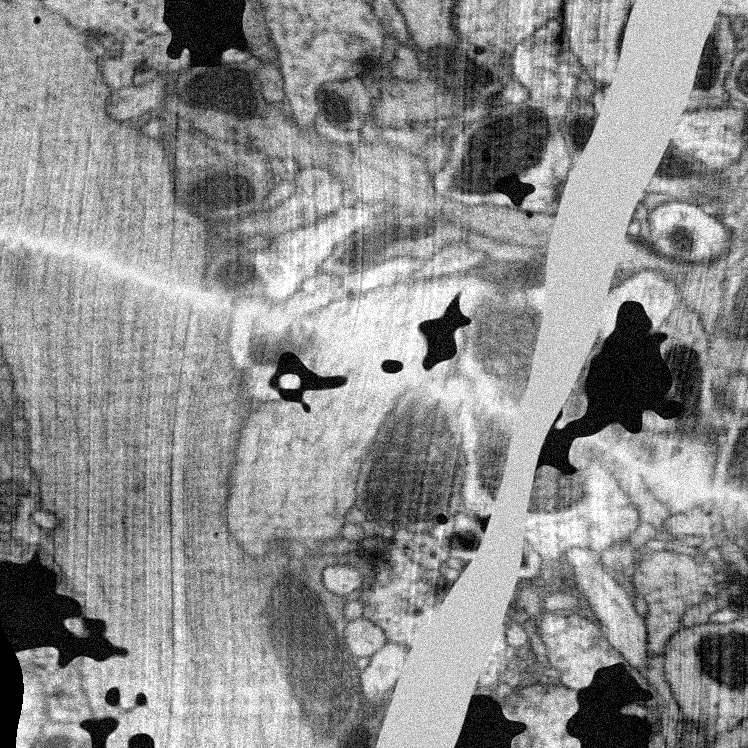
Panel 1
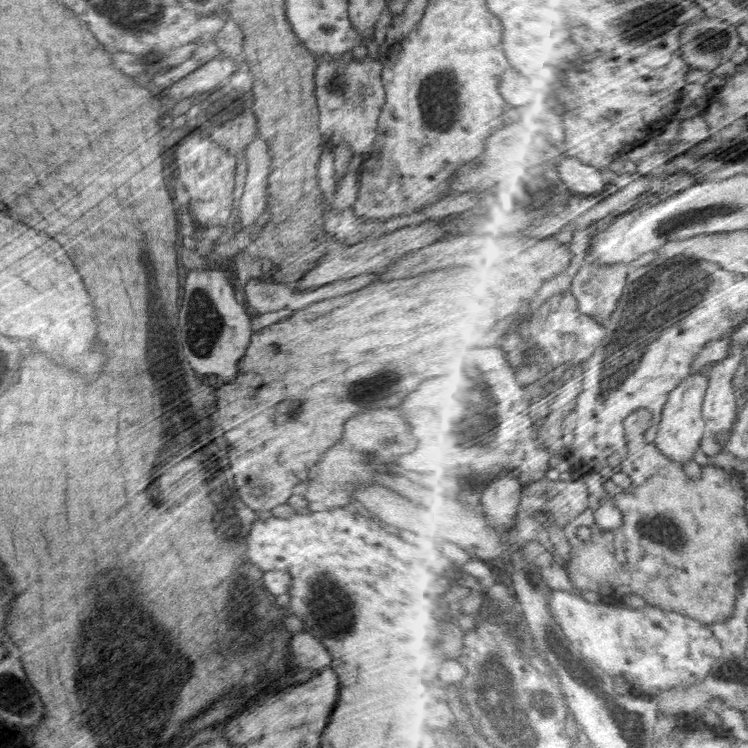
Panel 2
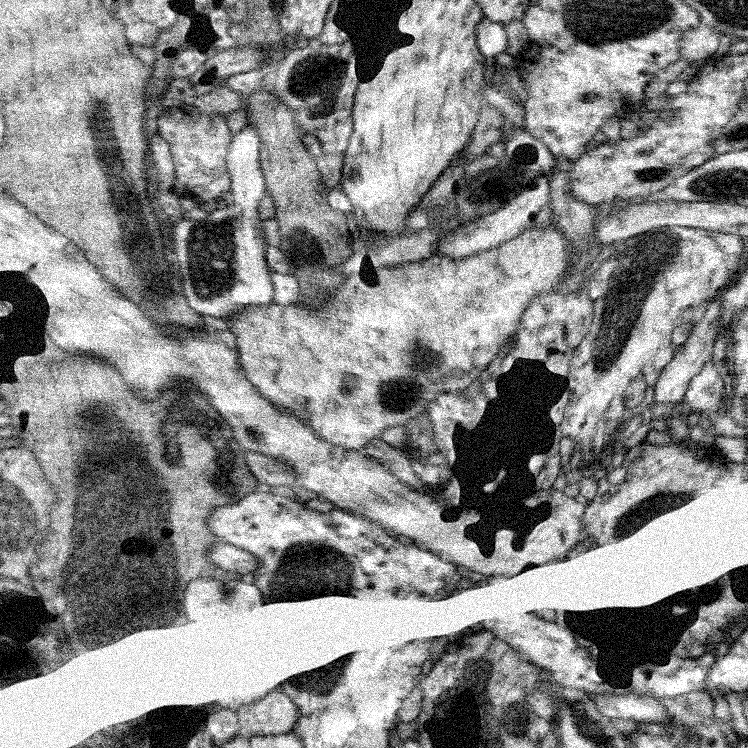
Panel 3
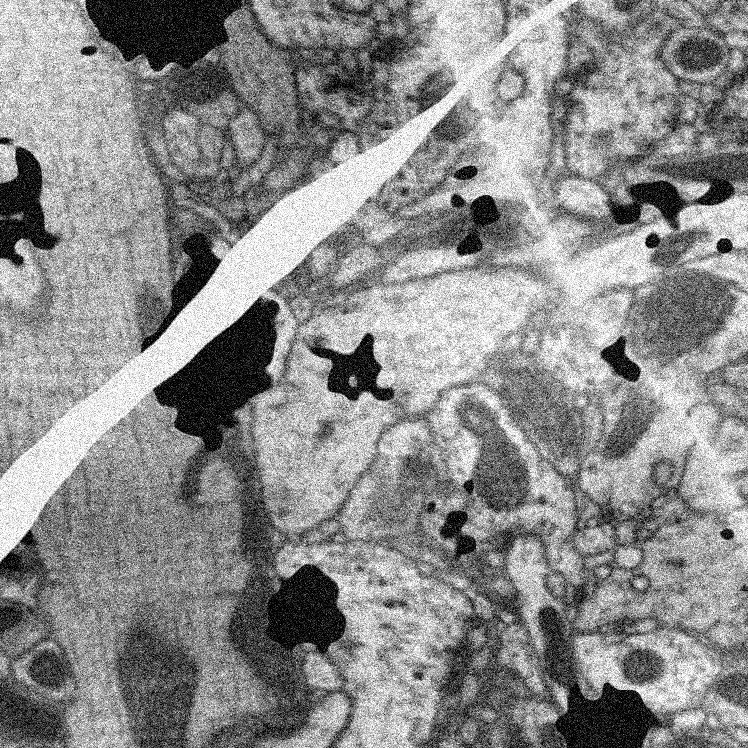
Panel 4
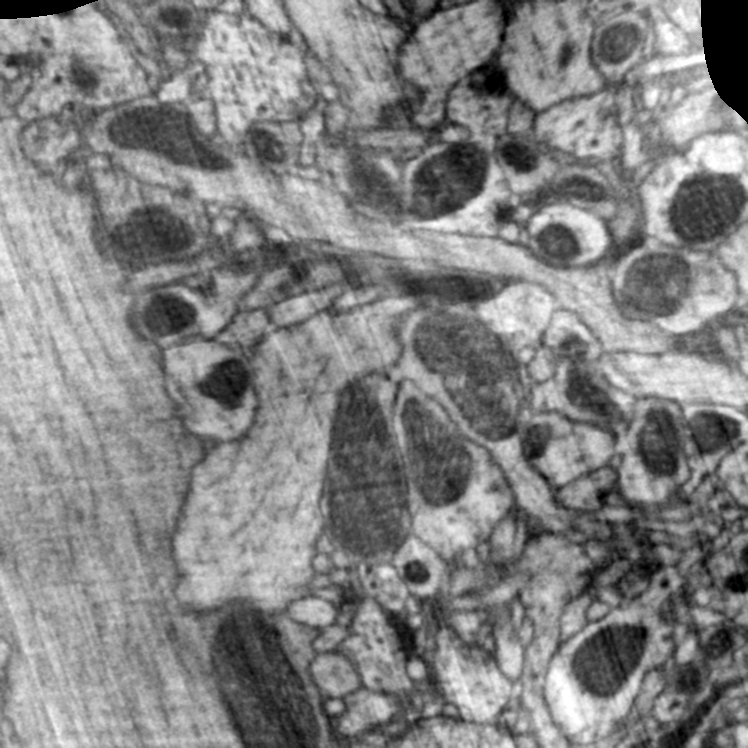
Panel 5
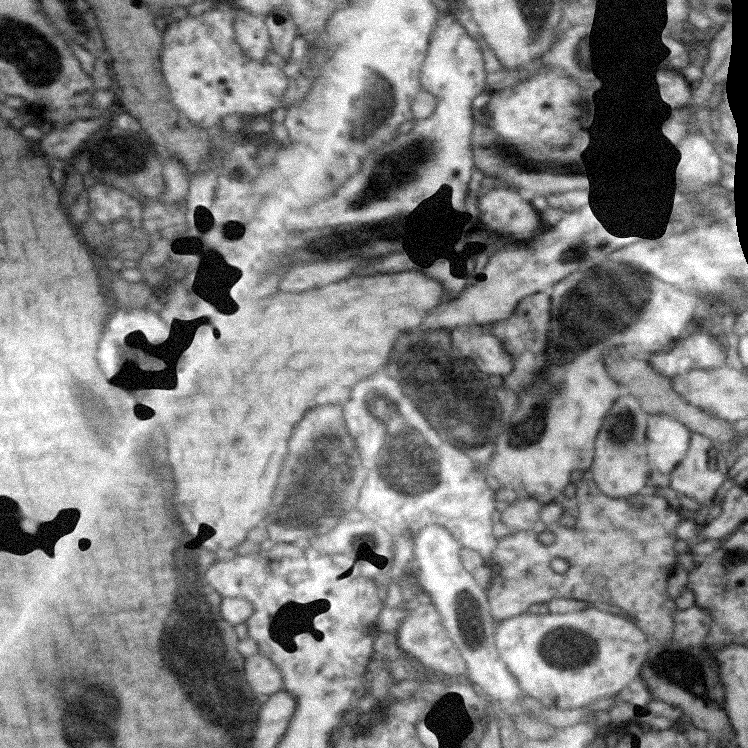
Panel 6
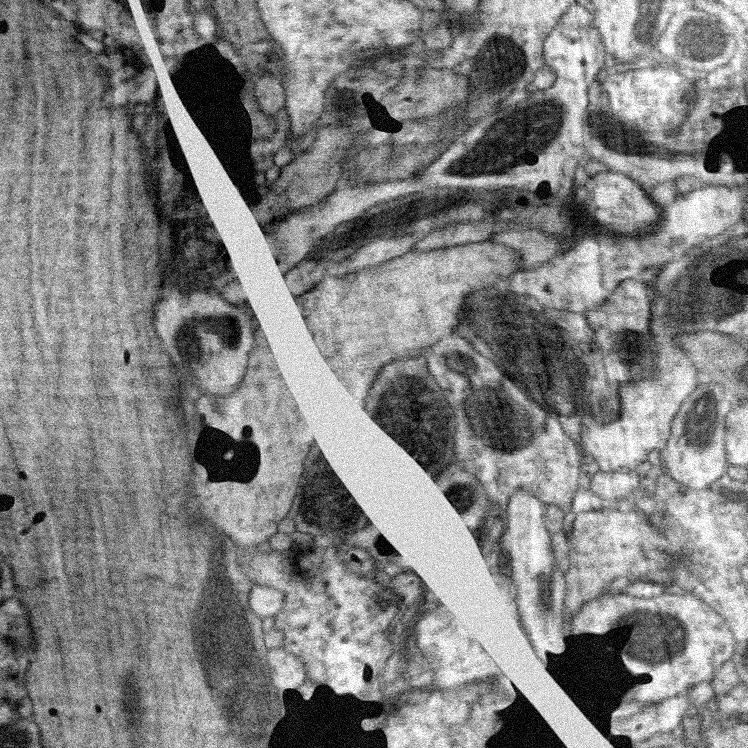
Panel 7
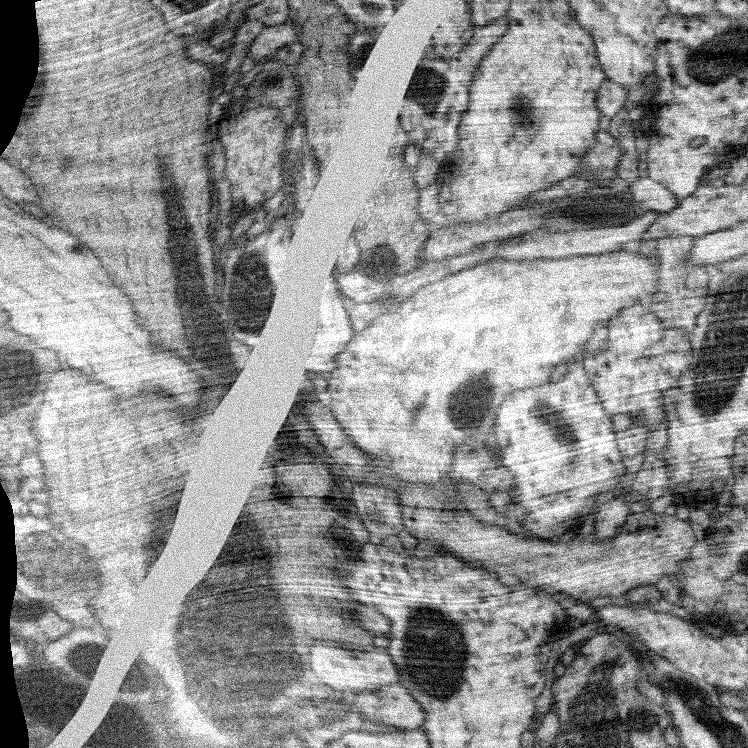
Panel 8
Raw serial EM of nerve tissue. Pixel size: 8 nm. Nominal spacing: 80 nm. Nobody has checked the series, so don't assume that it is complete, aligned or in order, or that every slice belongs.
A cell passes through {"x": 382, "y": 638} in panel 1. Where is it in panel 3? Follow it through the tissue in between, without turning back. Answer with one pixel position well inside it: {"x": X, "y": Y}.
{"x": 274, "y": 714}

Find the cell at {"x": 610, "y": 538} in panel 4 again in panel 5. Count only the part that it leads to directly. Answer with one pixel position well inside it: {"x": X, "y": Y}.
{"x": 588, "y": 493}

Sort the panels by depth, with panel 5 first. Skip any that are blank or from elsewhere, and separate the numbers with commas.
5, 1, 7, 6, 4, 2, 8, 3

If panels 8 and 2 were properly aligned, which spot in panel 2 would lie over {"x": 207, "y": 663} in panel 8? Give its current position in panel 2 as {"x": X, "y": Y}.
{"x": 100, "y": 693}

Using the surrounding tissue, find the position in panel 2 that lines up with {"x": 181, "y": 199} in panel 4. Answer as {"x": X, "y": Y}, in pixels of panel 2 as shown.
{"x": 194, "y": 238}

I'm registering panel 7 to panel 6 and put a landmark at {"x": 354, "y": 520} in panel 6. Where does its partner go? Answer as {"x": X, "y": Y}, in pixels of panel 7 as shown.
{"x": 448, "y": 469}

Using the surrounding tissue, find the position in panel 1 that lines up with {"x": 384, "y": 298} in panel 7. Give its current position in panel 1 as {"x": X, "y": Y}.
{"x": 404, "y": 318}

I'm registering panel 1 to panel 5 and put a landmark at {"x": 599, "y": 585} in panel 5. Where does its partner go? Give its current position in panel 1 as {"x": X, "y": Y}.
{"x": 720, "y": 595}

